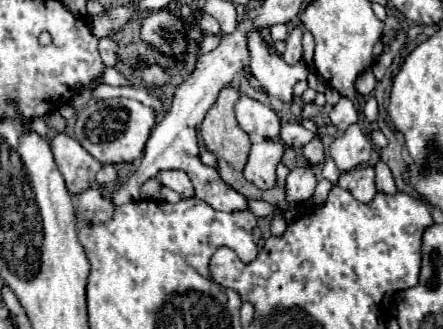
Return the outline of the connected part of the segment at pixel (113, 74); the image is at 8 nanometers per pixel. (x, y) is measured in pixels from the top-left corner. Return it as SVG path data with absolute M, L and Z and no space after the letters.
M108 67L108 69L104 71L104 75L102 75L102 81L108 83L108 85L112 85L112 87L132 87L132 85L134 85L134 83L132 83L128 77L124 77L116 67Z

